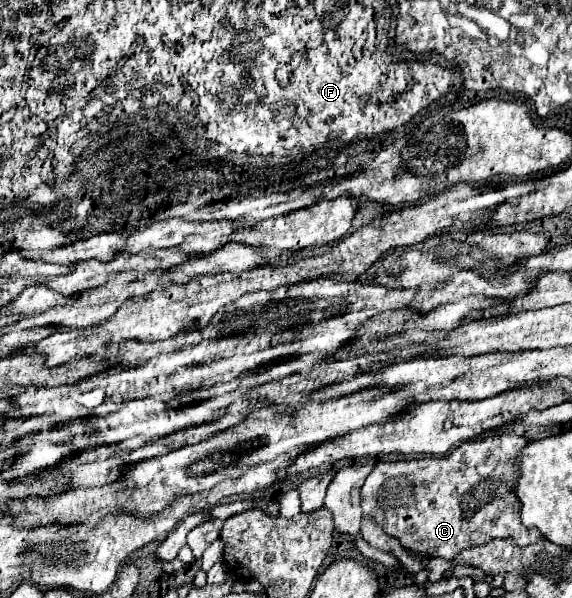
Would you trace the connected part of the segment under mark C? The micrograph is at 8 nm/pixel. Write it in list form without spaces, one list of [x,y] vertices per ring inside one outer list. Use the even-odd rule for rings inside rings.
[[[488,433],[484,437],[476,437],[476,441],[466,441],[466,443],[458,445],[456,449],[450,449],[444,457],[426,457],[426,459],[412,459],[412,461],[380,461],[380,463],[376,463],[374,471],[366,477],[366,483],[362,487],[362,509],[364,509],[364,515],[374,517],[376,523],[382,525],[382,529],[390,537],[398,539],[404,549],[414,551],[414,553],[420,553],[420,555],[426,555],[426,557],[442,557],[442,559],[452,561],[460,551],[464,551],[468,547],[484,545],[484,543],[488,543],[494,537],[512,539],[516,545],[528,547],[528,545],[540,541],[542,539],[542,533],[536,527],[524,527],[522,525],[522,521],[520,521],[520,501],[516,501],[516,497],[512,497],[512,485],[516,483],[516,465],[514,465],[514,461],[516,461],[518,451],[526,443],[528,441],[524,437],[518,437],[516,433]]]

